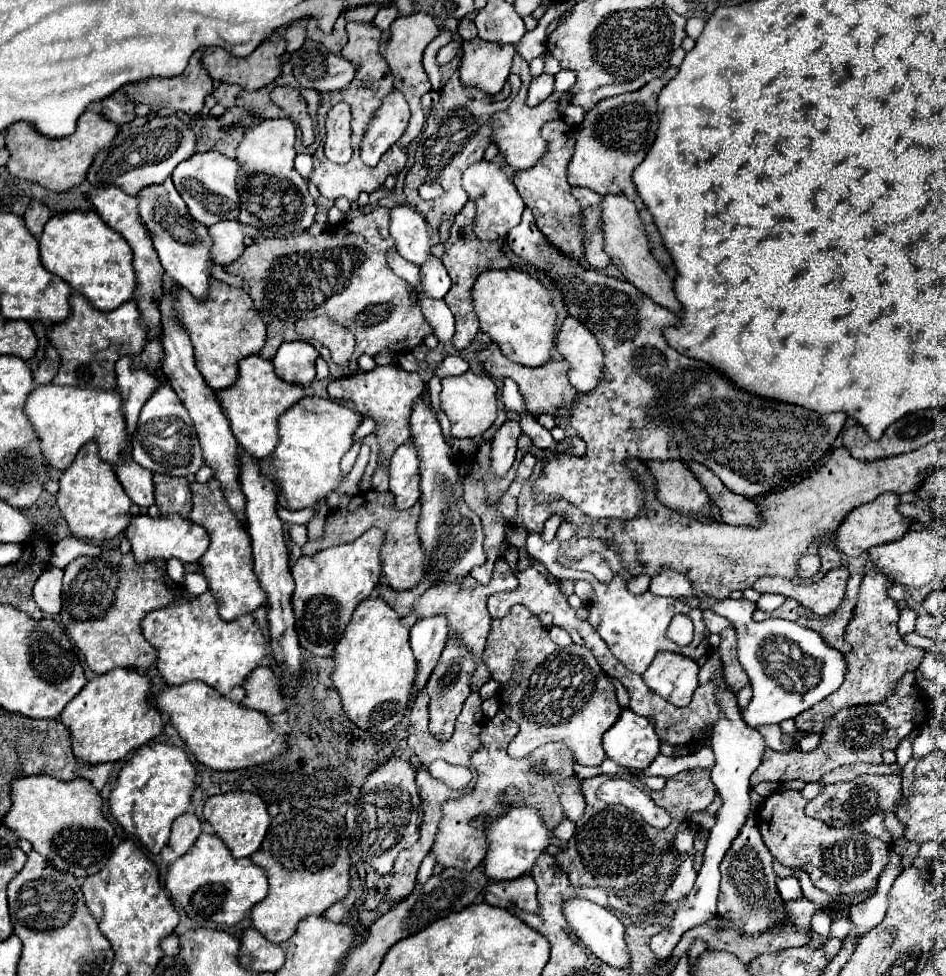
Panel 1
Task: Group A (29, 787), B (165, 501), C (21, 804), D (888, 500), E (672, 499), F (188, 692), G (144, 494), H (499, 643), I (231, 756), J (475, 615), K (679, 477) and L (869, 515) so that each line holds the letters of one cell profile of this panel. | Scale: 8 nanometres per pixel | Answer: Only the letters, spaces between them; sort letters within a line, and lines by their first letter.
A C
B
D L
E K
F I
G
H
J

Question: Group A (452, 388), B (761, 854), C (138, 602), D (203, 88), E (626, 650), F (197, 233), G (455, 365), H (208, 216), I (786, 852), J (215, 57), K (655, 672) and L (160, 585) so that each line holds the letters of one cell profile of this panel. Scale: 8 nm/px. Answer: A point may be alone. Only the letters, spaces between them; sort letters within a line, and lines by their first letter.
A
B
C L
D
E
F
G
H
I
J
K

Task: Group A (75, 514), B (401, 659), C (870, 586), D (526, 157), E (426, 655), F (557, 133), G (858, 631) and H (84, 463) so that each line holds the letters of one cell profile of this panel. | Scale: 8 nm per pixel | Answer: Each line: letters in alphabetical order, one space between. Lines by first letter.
A H
B
C G
D
E
F

